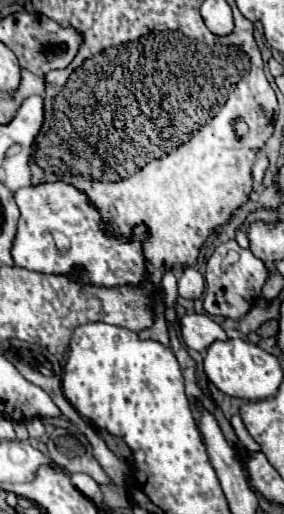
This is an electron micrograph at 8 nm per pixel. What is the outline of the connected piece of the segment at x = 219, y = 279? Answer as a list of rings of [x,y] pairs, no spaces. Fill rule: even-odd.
[[[228,240],[228,242],[216,246],[214,254],[210,256],[210,260],[206,264],[206,296],[204,296],[206,312],[216,314],[216,316],[228,316],[234,320],[242,318],[250,310],[254,300],[260,298],[260,290],[262,290],[266,278],[268,278],[268,270],[264,266],[264,262],[258,260],[250,250],[240,248],[236,240]],[[230,248],[234,248],[240,254],[240,258],[236,264],[228,266],[226,272],[220,272],[220,258],[224,258]]]

